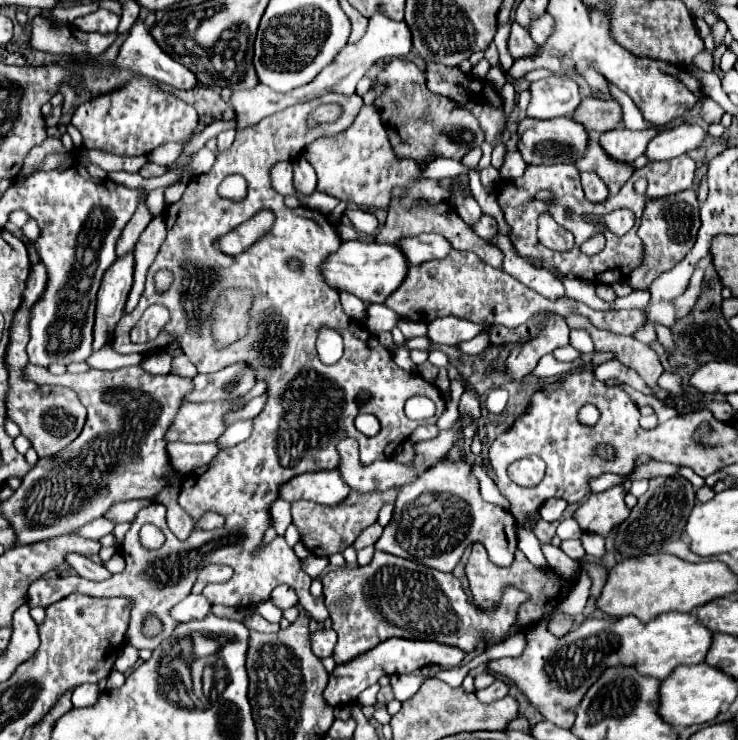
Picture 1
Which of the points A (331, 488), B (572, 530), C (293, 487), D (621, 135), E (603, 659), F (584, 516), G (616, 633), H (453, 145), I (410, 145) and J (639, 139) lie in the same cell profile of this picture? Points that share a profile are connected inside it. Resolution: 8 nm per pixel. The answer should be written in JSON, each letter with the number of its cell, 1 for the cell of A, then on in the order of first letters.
{"A":1,"B":2,"C":1,"D":3,"E":4,"F":5,"G":4,"H":6,"I":6,"J":3}

